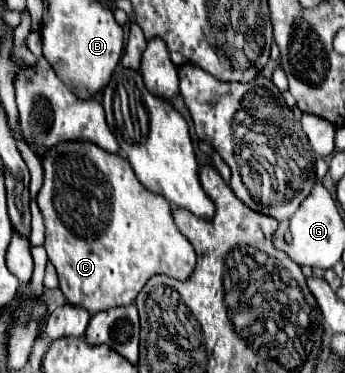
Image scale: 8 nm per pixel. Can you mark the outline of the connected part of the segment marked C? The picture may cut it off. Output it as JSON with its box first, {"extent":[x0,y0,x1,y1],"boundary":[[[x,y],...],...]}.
{"extent":[37,140,195,314],"boundary":[[[71,140],[49,148],[43,158],[45,180],[37,194],[39,208],[45,216],[45,248],[57,268],[59,288],[69,304],[85,306],[91,314],[113,306],[129,306],[153,274],[167,274],[187,280],[195,266],[195,250],[173,222],[173,210],[161,194],[153,194],[137,182],[133,168],[123,156],[111,154],[93,142]]]}

